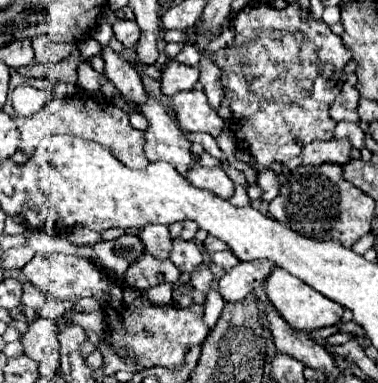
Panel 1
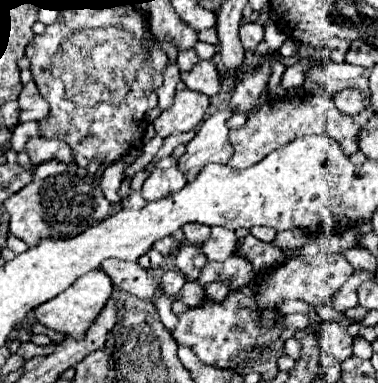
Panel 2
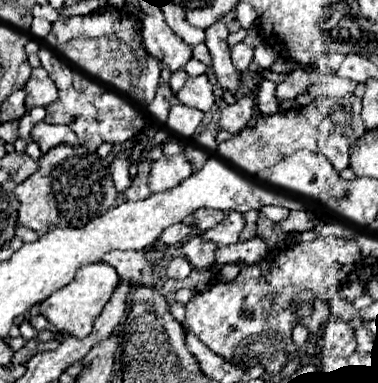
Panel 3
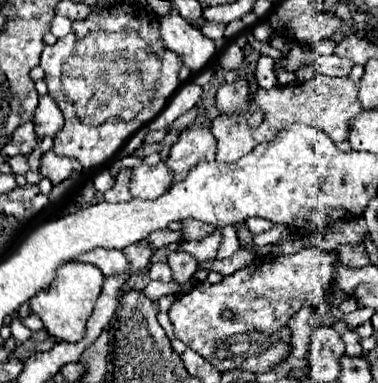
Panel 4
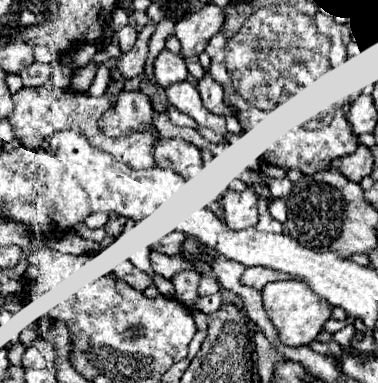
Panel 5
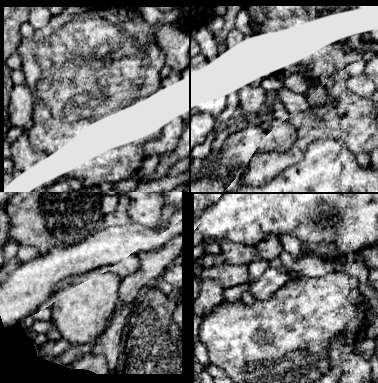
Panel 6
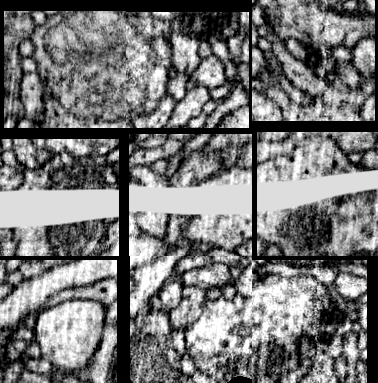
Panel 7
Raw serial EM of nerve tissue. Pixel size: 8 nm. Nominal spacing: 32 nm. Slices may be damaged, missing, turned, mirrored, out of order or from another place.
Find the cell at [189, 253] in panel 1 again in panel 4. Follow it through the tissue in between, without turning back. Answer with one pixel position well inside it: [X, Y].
[184, 266]

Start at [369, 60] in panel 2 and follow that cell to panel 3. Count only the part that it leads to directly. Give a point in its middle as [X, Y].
[356, 68]

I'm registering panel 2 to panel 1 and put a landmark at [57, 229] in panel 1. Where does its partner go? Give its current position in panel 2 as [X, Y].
[320, 229]

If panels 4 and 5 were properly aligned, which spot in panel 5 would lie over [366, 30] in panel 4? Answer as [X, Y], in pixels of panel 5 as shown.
[6, 36]

